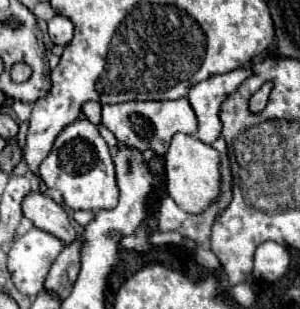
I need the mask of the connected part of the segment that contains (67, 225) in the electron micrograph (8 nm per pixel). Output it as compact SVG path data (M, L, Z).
M41 190L29 192L21 202L23 214L41 230L65 240L67 244L77 238L77 230L73 228L67 212L61 204L57 204L53 198L49 198Z

